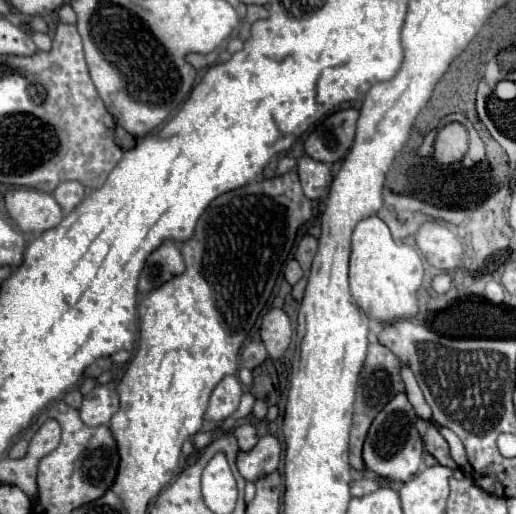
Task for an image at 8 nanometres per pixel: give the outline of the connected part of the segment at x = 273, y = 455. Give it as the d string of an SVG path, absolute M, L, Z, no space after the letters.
M270 434L262 436L256 442L256 446L248 452L238 450L238 456L236 456L238 472L250 482L256 482L276 472L278 464L280 464L280 442L276 436L270 436Z

